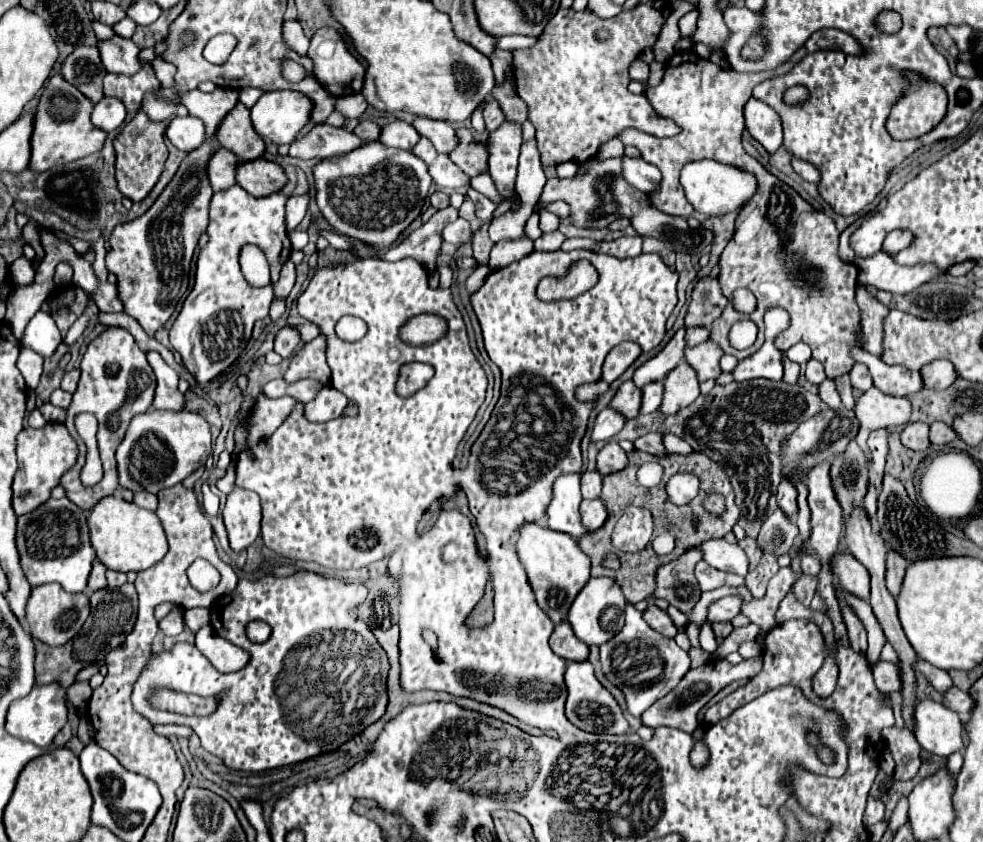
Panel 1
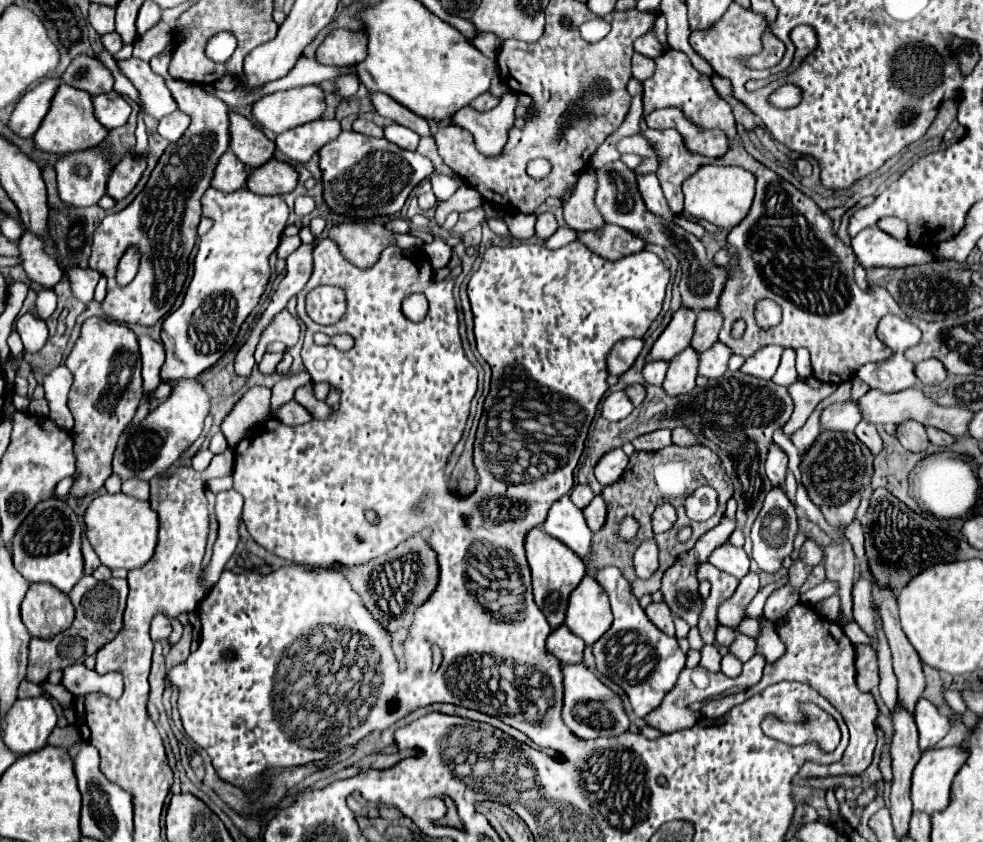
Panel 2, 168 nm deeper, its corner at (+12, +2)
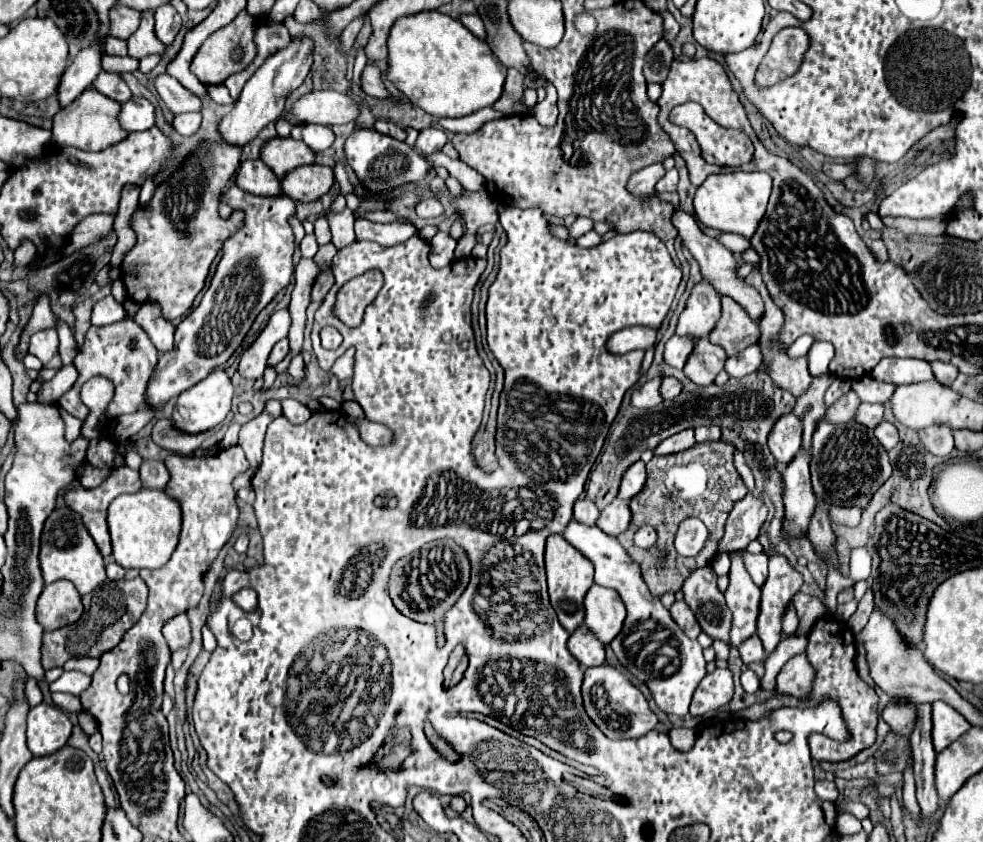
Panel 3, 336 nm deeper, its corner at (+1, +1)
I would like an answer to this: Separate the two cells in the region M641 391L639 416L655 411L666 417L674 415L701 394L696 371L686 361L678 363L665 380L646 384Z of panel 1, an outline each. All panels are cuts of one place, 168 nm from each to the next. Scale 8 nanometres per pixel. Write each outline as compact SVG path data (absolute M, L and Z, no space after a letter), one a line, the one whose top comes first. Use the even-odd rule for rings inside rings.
M681 361L663 380L662 400L657 411L666 417L674 415L692 404L699 394L696 371L686 361Z
M663 381L646 384L641 391L641 411L639 411L639 416L657 411L662 400Z

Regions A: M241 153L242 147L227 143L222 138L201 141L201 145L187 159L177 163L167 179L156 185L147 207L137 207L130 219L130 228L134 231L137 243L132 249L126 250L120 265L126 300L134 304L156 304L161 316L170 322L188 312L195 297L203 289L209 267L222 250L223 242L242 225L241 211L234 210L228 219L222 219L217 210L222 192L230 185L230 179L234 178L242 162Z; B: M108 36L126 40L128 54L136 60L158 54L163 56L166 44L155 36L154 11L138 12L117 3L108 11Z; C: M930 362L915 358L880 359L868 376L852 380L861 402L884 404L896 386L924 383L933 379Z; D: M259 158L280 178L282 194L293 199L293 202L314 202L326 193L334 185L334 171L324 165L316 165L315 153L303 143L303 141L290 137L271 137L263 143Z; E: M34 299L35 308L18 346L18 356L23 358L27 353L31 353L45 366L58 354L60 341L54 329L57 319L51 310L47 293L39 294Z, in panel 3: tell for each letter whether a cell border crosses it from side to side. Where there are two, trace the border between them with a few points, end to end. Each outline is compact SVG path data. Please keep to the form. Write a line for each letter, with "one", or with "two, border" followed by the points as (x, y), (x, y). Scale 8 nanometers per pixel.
A: one
B: two, border (141, 12), (137, 28), (125, 39)
C: two, border (868, 375), (875, 380), (889, 382), (895, 386)
D: two, border (313, 164), (308, 163), (294, 166), (280, 178)
E: two, border (53, 328), (47, 327), (35, 332), (28, 340), (28, 352)

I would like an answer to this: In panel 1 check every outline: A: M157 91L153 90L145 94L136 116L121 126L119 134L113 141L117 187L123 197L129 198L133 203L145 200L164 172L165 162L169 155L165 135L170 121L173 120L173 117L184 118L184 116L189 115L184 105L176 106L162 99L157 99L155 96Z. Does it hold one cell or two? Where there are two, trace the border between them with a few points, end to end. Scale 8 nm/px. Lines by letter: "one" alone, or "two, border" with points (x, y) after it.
A: two, border (142, 106), (143, 111), (151, 119), (161, 120), (169, 116), (172, 117)

